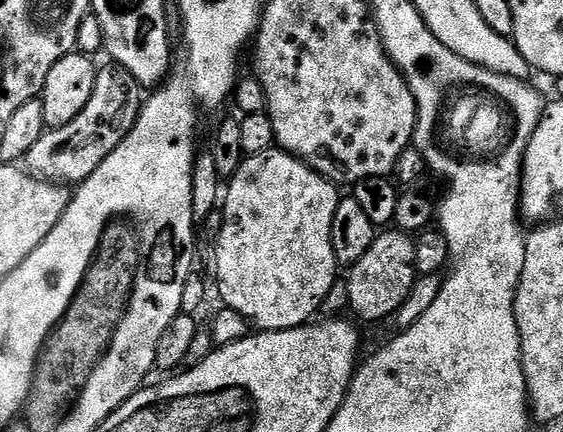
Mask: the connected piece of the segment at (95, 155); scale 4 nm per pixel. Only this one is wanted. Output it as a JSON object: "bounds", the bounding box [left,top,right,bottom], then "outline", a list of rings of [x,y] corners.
{"bounds":[24,64,144,183],"outline":[[[107,64],[99,68],[96,87],[92,91],[92,99],[88,99],[88,107],[59,129],[47,129],[44,136],[36,142],[36,147],[28,151],[24,165],[33,176],[53,183],[81,183],[120,147],[120,143],[137,123],[142,110],[144,90],[138,81],[126,69],[116,64]]]}

